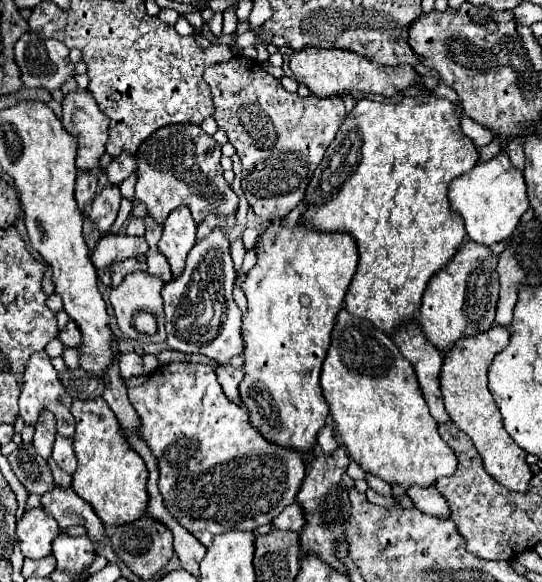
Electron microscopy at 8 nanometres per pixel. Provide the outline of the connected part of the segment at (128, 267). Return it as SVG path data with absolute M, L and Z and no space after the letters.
M124 259L120 263L114 263L114 267L110 267L110 275L112 275L112 287L116 287L116 283L120 283L124 279L124 275L138 271L138 269L146 269L144 263L138 263L136 259Z

